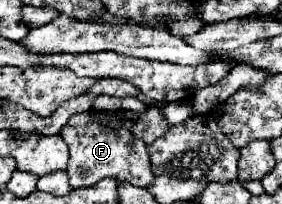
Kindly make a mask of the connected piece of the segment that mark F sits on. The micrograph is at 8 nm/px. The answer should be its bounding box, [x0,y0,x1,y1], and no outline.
[60,113,154,187]

